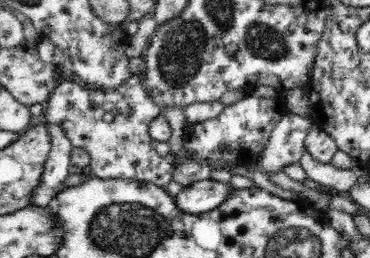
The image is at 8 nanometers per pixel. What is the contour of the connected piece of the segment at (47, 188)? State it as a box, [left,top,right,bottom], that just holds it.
[30,121,73,207]

